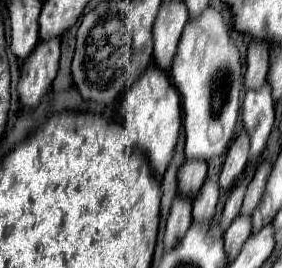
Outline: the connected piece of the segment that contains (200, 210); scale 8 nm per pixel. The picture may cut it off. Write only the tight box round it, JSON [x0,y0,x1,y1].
[193,177,219,221]

